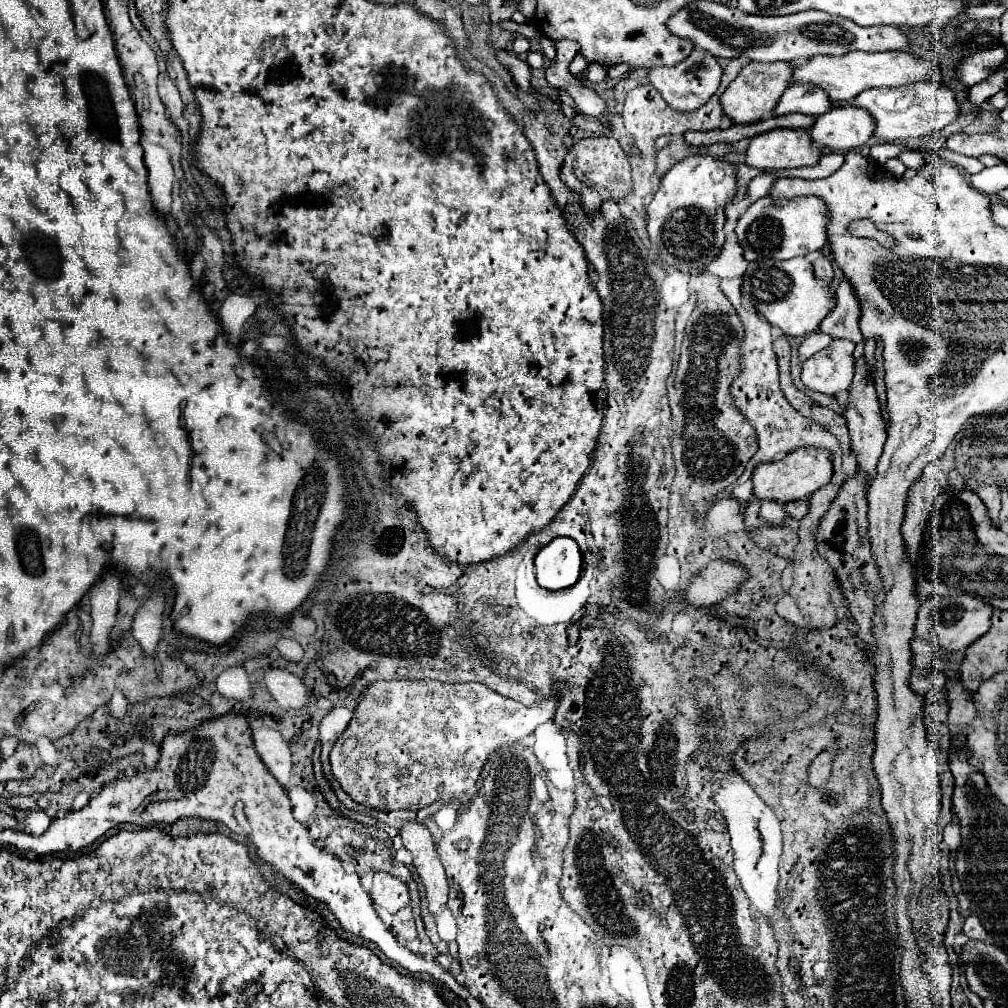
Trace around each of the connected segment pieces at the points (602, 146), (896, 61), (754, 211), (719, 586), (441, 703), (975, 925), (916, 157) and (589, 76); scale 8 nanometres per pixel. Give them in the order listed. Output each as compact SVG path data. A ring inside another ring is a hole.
M592 137L580 139L564 157L560 169L562 183L580 195L580 207L586 215L600 211L604 201L622 201L632 193L632 175L628 155L622 151L614 137Z
M852 51L848 55L816 55L806 63L792 65L792 81L790 83L808 83L822 87L830 101L850 101L860 91L870 87L896 87L908 85L916 81L934 79L940 81L940 73L932 61L922 61L912 57L910 53L900 51L886 51L886 53L866 53L866 51Z
M764 197L752 203L736 225L736 237L738 245L744 249L744 259L792 259L820 251L826 245L826 213L826 205L818 197L800 197L784 203L772 203Z
M712 561L698 577L692 579L686 591L686 601L698 607L710 607L734 593L736 587L746 579L744 569L728 561Z
M432 679L376 681L358 697L354 717L330 751L332 773L352 801L376 811L418 811L434 801L460 799L470 787L476 785L488 757L498 747L518 743L528 737L538 725L552 719L554 709L556 697L524 707L482 683L436 683Z
M970 913L970 915L964 919L962 931L966 933L968 939L976 939L976 941L984 941L984 939L988 937L986 931L984 931L984 927L982 927L982 923L980 923L980 919L978 919L974 913Z
M902 151L902 153L898 155L898 159L900 159L908 169L914 169L914 167L924 165L924 155L918 153L918 151Z
M592 63L584 72L585 79L593 83L600 83L607 76L607 68L598 63Z

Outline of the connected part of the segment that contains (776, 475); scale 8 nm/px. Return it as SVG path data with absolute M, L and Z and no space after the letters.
M800 447L800 451L786 455L782 461L776 463L760 463L752 473L754 495L758 499L768 499L776 503L790 503L808 499L816 489L824 487L832 477L832 459L828 459L828 451L816 451Z

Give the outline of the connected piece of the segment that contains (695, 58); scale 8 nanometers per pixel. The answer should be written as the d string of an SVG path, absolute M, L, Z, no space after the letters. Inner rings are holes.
M694 47L690 57L684 59L684 63L678 63L674 67L652 67L648 71L650 85L664 97L664 101L676 109L676 111L694 111L702 107L718 89L722 77L722 67L718 65L716 57L708 55L708 51Z

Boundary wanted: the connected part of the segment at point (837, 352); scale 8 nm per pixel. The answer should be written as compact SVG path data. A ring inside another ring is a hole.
M834 339L828 349L812 355L802 363L802 383L804 387L824 393L838 395L840 391L850 391L854 377L854 345L844 339Z

